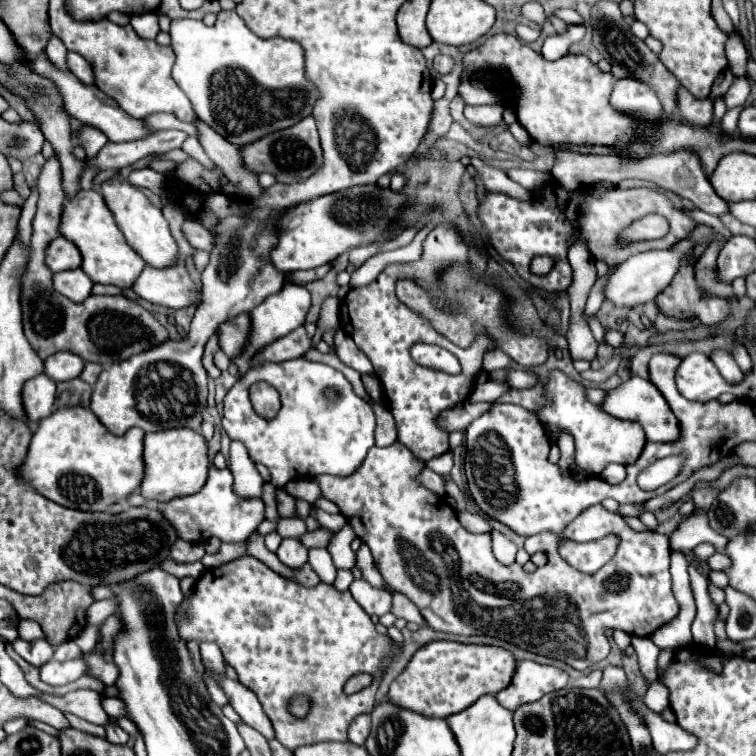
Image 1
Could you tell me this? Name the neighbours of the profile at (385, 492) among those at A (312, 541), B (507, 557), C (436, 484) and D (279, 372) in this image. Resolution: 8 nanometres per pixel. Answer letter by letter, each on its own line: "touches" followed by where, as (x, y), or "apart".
A: apart
B: touches (495, 556)
C: touches (426, 487)
D: touches (349, 474)

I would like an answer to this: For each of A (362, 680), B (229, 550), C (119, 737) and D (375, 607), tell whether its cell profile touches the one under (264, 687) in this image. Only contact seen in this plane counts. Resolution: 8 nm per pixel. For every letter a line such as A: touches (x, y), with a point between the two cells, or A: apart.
A: touches (360, 689)
B: touches (227, 562)
C: apart
D: touches (359, 603)

